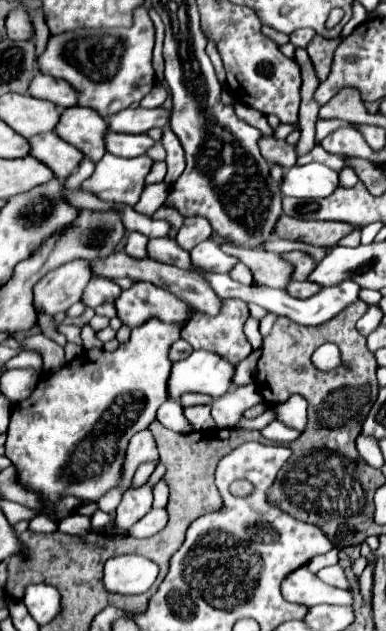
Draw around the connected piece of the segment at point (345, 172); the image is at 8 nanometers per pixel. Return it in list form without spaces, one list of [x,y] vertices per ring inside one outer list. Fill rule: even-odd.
[[[344,166],[338,172],[338,176],[340,176],[340,186],[354,186],[358,182],[358,176],[356,176],[356,172],[350,166]]]

